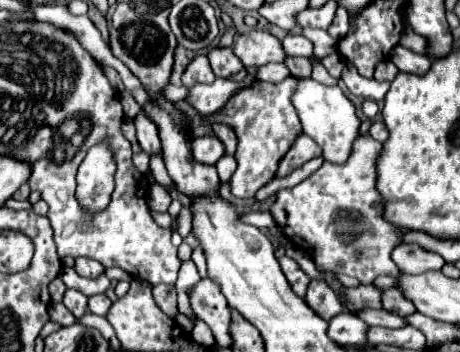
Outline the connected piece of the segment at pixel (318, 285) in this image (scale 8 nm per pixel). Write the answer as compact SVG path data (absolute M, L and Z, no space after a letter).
M313 278L305 296L305 302L323 318L323 320L331 320L333 316L337 316L339 312L343 312L341 302L337 300L333 288L319 278Z

